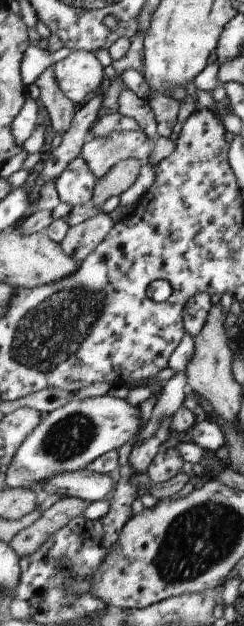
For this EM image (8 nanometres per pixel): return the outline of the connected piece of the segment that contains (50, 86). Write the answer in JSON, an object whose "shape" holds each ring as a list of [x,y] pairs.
{"shape":[[[53,67],[37,79],[36,85],[40,88],[39,98],[48,111],[54,131],[64,136],[71,129],[78,105],[61,91]]]}

